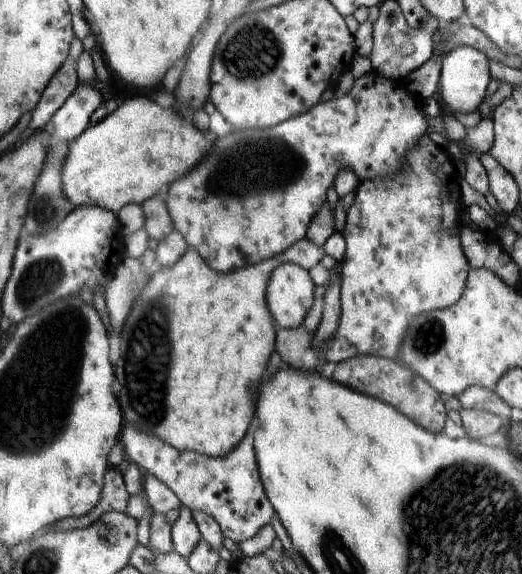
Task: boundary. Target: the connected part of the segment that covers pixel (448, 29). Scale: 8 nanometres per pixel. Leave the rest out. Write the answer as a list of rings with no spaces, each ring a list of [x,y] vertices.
[[[465,19],[455,20],[447,24],[441,24],[433,34],[434,52],[441,56],[441,60],[453,52],[459,46],[471,46],[488,56],[488,60],[501,60],[505,54],[477,28],[473,27]]]

